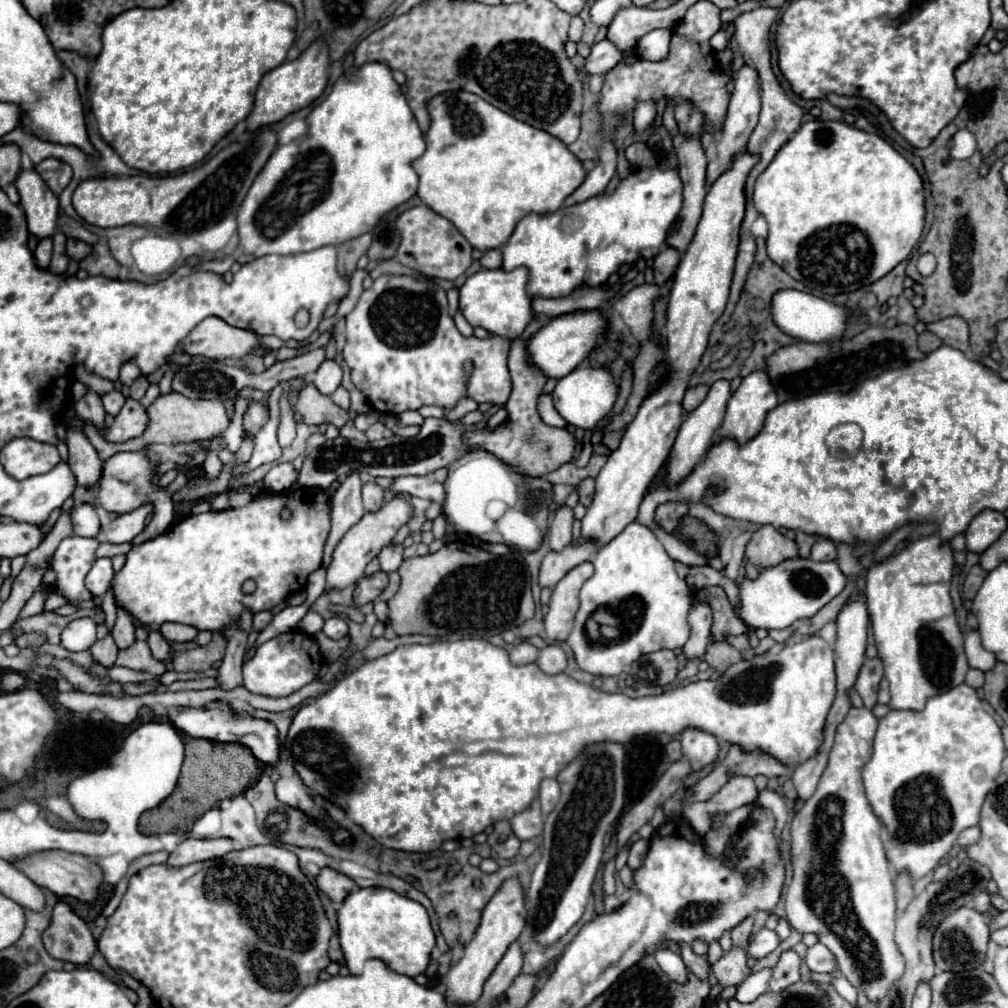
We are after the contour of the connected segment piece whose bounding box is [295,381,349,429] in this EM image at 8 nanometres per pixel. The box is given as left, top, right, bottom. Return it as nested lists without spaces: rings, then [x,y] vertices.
[[[305,381],[301,387],[301,393],[295,403],[295,411],[303,415],[303,421],[307,425],[335,425],[341,429],[347,423],[347,411],[333,403],[331,397],[321,395],[317,387],[313,387],[311,381]]]

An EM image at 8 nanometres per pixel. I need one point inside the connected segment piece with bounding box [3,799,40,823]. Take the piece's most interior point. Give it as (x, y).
(26, 810)

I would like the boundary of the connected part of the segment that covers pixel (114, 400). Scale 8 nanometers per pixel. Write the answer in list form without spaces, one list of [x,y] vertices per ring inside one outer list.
[[[113,389],[111,393],[105,393],[105,395],[101,397],[101,401],[103,401],[103,407],[105,407],[105,411],[107,411],[109,415],[117,415],[117,413],[121,411],[121,407],[125,405],[125,397],[123,397],[123,393],[117,391],[117,389]]]

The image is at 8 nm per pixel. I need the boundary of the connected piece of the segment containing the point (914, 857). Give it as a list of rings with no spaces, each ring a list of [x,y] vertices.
[[[965,683],[929,697],[923,711],[889,711],[879,719],[873,755],[863,767],[863,785],[875,815],[883,823],[881,841],[897,875],[907,873],[913,881],[921,879],[939,865],[963,829],[979,823],[985,795],[993,789],[1005,755],[999,725],[981,707],[977,691]]]

